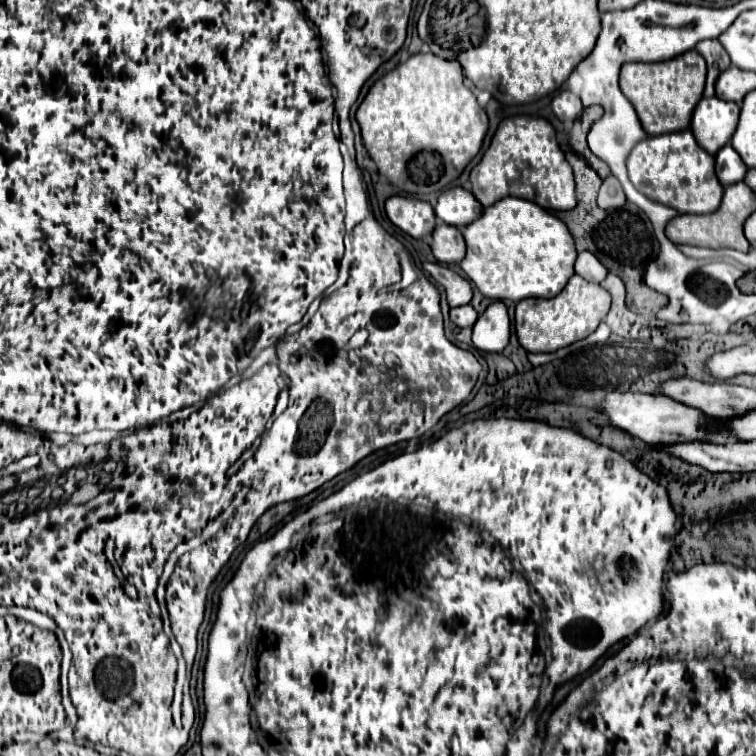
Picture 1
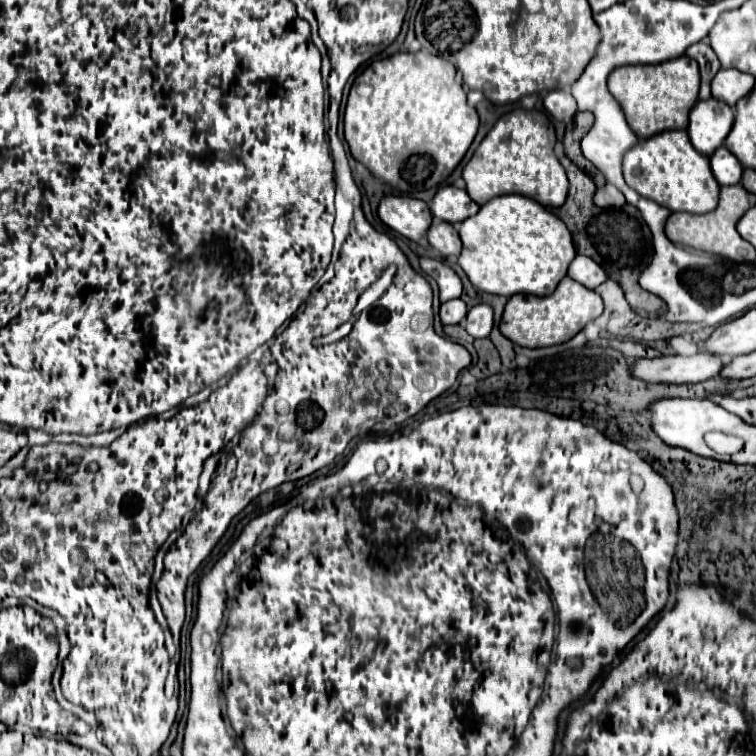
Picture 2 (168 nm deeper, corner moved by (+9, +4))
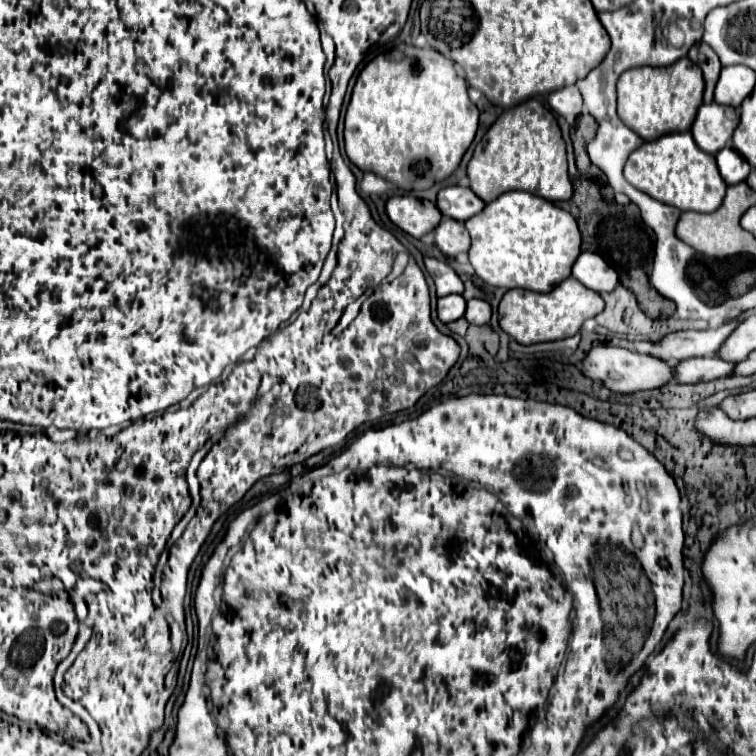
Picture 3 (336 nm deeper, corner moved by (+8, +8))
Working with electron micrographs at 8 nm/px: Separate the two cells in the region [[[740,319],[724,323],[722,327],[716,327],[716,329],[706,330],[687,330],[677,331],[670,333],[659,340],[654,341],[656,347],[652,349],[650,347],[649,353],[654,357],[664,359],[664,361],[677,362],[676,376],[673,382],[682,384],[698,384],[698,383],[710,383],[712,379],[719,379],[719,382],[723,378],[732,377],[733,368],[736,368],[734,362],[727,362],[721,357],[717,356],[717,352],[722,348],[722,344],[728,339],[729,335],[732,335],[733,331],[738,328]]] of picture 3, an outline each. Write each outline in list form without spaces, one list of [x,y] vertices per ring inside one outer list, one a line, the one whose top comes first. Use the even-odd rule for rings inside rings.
[[[740,319],[724,323],[722,327],[706,330],[687,330],[670,333],[654,341],[656,347],[650,347],[654,357],[669,362],[682,362],[695,357],[717,356],[722,344],[738,328]]]
[[[719,356],[695,357],[677,362],[676,376],[673,382],[682,384],[710,383],[712,379],[732,377],[734,362],[727,362]]]

